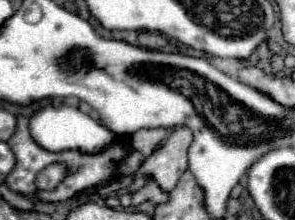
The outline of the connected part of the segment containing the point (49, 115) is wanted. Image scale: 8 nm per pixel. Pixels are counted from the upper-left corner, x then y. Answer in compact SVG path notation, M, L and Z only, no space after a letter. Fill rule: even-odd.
M46 105L38 109L36 113L32 113L28 127L30 127L32 139L46 151L54 151L54 153L72 149L72 151L94 155L98 151L104 151L116 141L116 135L110 129L106 129L100 121L92 119L90 115L82 113L78 107L70 107L70 105L58 105L58 107Z

